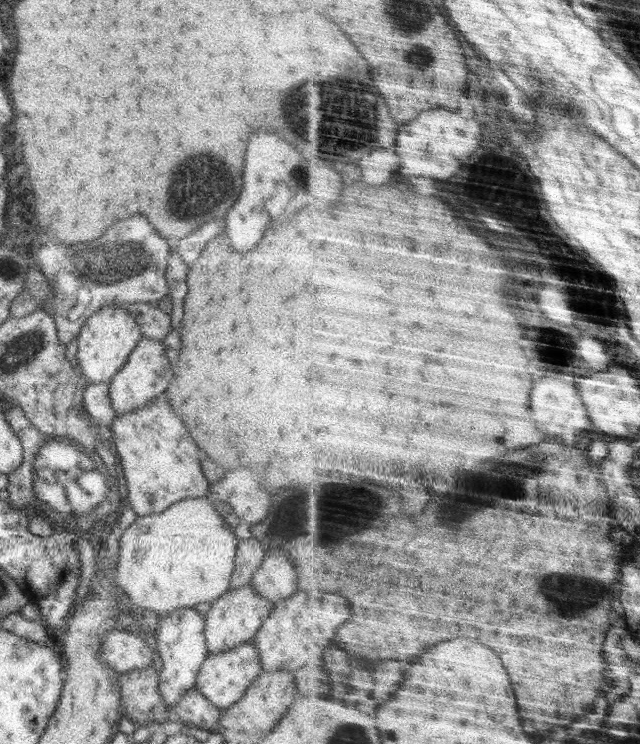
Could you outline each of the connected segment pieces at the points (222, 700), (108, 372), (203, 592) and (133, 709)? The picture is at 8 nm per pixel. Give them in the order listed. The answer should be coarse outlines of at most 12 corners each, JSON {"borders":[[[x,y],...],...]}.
{"borders":[[[250,640],[208,654],[195,684],[227,710],[262,671]],[[125,305],[82,325],[77,358],[88,384],[110,383],[143,337]],[[207,497],[138,516],[115,583],[159,617],[230,590],[241,541]],[[152,666],[119,673],[125,715],[136,725],[175,718]]]}

